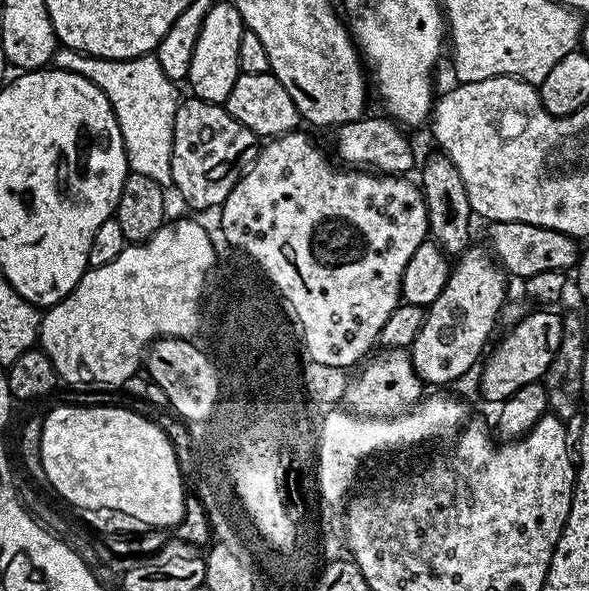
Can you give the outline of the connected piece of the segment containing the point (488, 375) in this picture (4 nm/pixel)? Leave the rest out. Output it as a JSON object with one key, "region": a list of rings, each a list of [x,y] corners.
{"region":[[[553,309],[530,310],[506,330],[509,332],[498,341],[497,348],[495,343],[484,356],[479,372],[481,371],[481,395],[487,402],[500,405],[507,397],[511,397],[511,393],[515,393],[515,389],[523,389],[523,385],[544,380],[559,349],[559,341],[563,341],[562,316],[555,312]]]}

